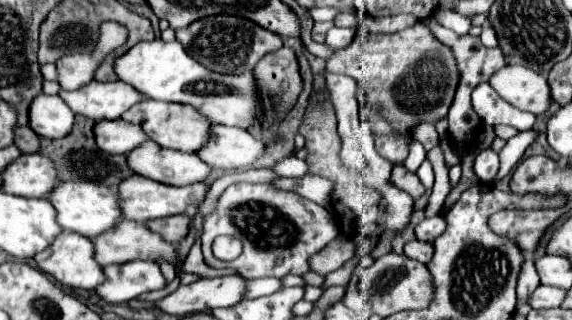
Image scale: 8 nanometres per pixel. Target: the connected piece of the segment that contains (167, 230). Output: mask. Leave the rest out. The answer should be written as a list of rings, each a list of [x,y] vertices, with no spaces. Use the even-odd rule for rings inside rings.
[[[184,215],[152,219],[146,225],[150,231],[156,231],[158,235],[162,235],[162,239],[166,239],[170,243],[178,243],[188,233],[188,219]]]

